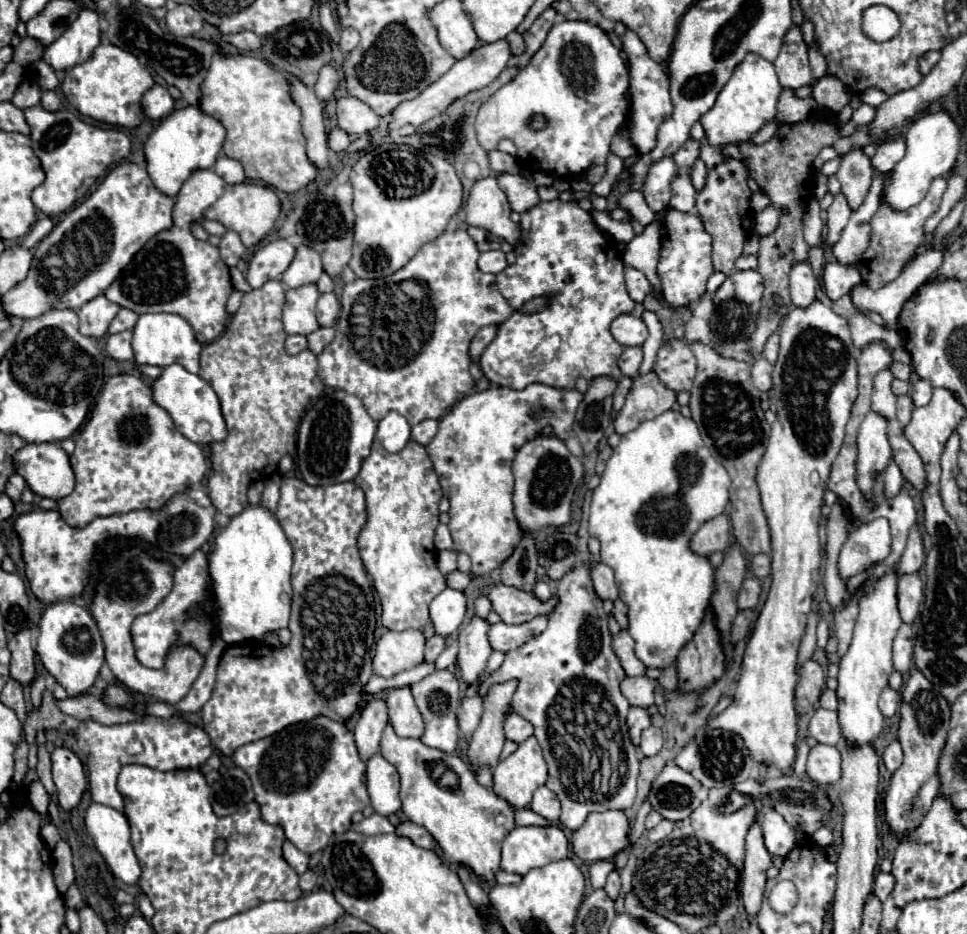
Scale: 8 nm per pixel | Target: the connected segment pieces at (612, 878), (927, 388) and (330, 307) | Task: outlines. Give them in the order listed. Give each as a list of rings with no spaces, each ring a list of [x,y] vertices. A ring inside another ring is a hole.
[[[612,871],[612,873],[608,875],[608,883],[606,883],[604,891],[608,893],[608,897],[610,897],[612,901],[616,901],[616,899],[620,897],[620,875],[618,875],[616,871]]]
[[[918,379],[912,385],[912,401],[914,401],[914,405],[924,407],[924,405],[928,405],[930,397],[932,397],[932,385],[928,381],[924,381],[924,379]]]
[[[324,293],[318,299],[318,307],[316,307],[316,317],[320,327],[334,327],[336,319],[340,313],[340,301],[334,293]]]

